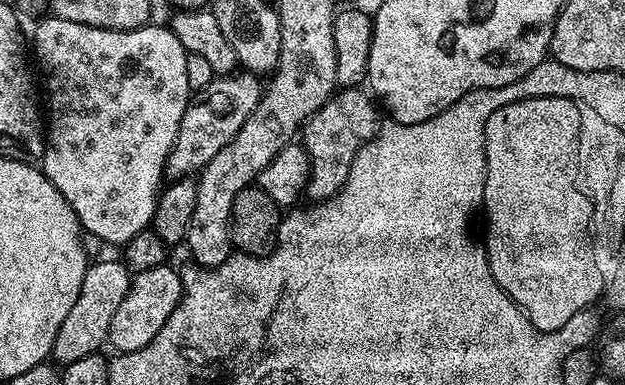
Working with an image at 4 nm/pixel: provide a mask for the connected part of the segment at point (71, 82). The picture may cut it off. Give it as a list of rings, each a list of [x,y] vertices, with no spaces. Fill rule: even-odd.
[[[48,18],[40,20],[42,23],[33,31],[33,43],[31,39],[31,55],[40,82],[41,79],[45,82],[45,91],[49,94],[45,151],[39,166],[51,185],[63,193],[67,205],[71,205],[88,234],[90,231],[105,243],[130,243],[152,224],[157,197],[163,190],[161,179],[166,178],[165,166],[175,145],[183,113],[189,108],[187,52],[168,27],[146,25],[130,31],[116,31],[79,25],[79,21]]]

